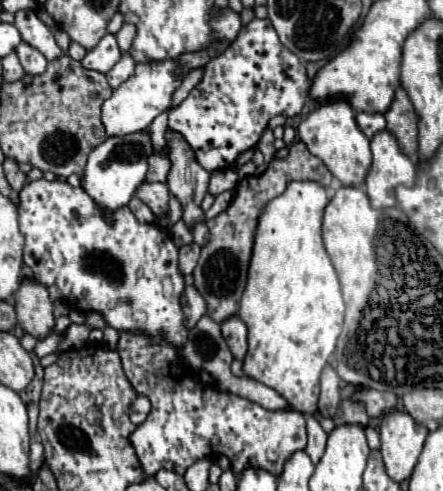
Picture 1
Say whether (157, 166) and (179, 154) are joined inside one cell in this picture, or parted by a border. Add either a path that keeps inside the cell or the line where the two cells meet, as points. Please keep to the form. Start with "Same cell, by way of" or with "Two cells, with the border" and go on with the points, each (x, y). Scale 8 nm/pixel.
Two cells, with the border (166, 145), (169, 151), (170, 161), (172, 162), (172, 168), (170, 169), (170, 174), (167, 178), (167, 183)

